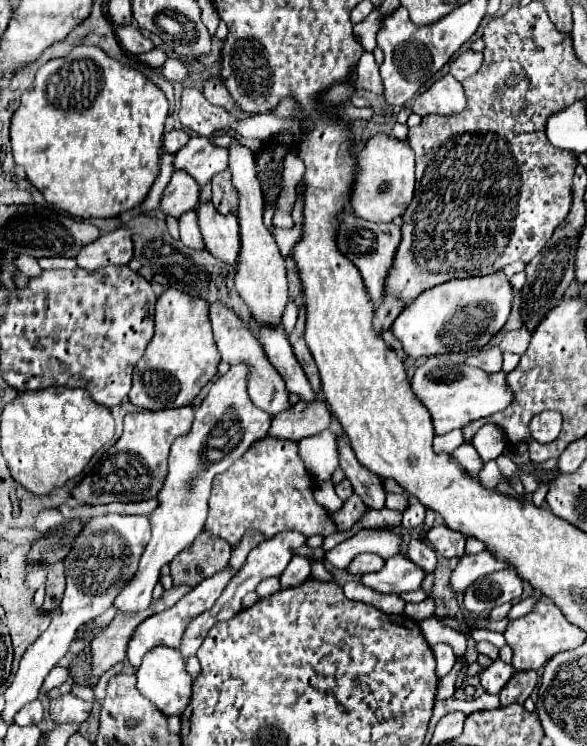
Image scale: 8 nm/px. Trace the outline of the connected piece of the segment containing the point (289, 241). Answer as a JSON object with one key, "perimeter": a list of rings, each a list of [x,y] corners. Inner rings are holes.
{"perimeter":[[[300,204],[300,218],[296,216],[296,226],[290,230],[280,230],[280,228],[272,228],[274,240],[280,246],[282,256],[288,256],[288,252],[292,250],[292,246],[296,244],[296,240],[302,236],[302,222],[304,222],[304,214],[302,214],[302,204]]]}

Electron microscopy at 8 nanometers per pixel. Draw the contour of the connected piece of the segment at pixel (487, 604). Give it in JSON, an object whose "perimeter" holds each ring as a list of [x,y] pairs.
{"perimeter":[[[504,568],[484,578],[478,578],[474,586],[464,592],[464,608],[474,614],[490,612],[494,606],[518,600],[520,594],[522,594],[520,576],[514,574],[512,568]]]}

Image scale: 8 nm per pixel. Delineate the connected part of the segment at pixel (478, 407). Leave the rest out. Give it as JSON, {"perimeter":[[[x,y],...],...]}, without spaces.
{"perimeter":[[[432,356],[420,368],[416,368],[416,374],[412,378],[412,390],[432,414],[436,434],[446,434],[454,428],[464,428],[474,420],[488,418],[504,410],[514,400],[504,370],[488,374],[468,364],[454,364],[442,356]]]}

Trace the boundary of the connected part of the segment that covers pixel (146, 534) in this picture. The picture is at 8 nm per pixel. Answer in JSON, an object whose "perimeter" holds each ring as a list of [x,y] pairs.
{"perimeter":[[[104,514],[90,518],[80,534],[72,542],[72,550],[64,558],[66,568],[66,592],[62,598],[60,614],[52,618],[48,630],[24,652],[20,660],[20,668],[16,672],[14,682],[4,692],[6,708],[2,712],[8,724],[14,722],[14,714],[20,706],[36,700],[38,690],[48,676],[48,670],[56,666],[56,662],[68,652],[78,626],[100,616],[114,604],[114,598],[120,590],[134,578],[138,570],[138,560],[150,538],[150,522],[148,516],[124,516],[124,514]]]}

